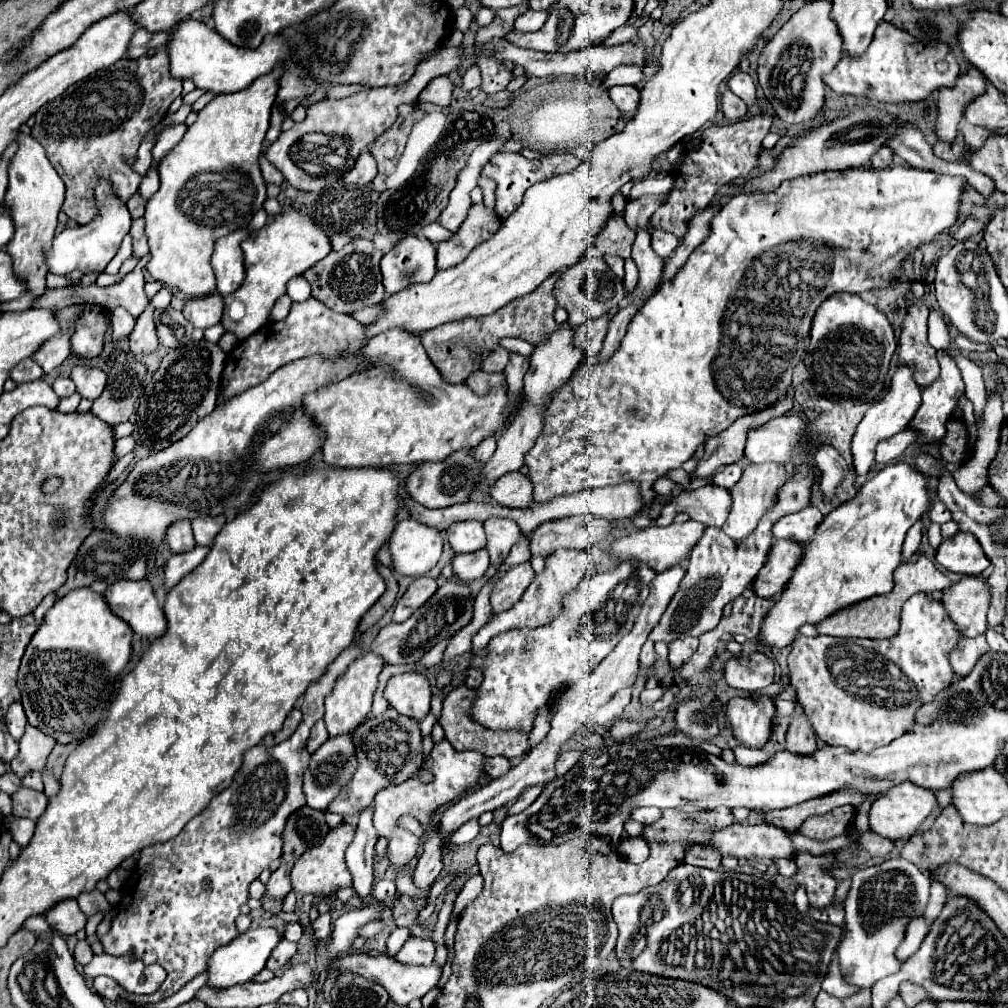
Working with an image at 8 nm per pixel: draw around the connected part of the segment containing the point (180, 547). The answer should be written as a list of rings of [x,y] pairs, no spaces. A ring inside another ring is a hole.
[[[179,519],[177,523],[171,523],[169,531],[165,533],[165,543],[171,547],[173,553],[189,551],[195,545],[189,519]]]

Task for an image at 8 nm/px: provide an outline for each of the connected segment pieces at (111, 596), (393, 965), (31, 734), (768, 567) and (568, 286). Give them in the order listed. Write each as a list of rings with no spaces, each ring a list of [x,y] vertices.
[[[149,579],[117,581],[105,589],[103,597],[109,609],[127,621],[133,633],[157,639],[163,635],[163,631],[167,631],[167,619],[155,599]]]
[[[361,953],[361,955],[345,955],[339,959],[339,969],[337,969],[337,975],[343,973],[343,971],[351,971],[351,973],[359,973],[363,975],[365,979],[373,981],[373,983],[379,983],[387,989],[389,997],[397,1003],[397,1005],[407,1005],[411,999],[421,999],[425,993],[429,993],[441,979],[441,973],[443,973],[443,967],[439,967],[435,961],[429,965],[429,967],[409,967],[409,965],[403,965],[391,957],[383,957],[383,955],[369,955],[369,953]]]
[[[27,725],[25,735],[19,741],[19,755],[11,761],[11,771],[15,775],[21,775],[21,779],[31,773],[31,771],[43,771],[47,757],[51,753],[51,749],[55,747],[55,739],[37,731],[35,727]]]
[[[777,541],[771,545],[767,561],[753,581],[753,591],[757,591],[763,599],[777,597],[777,593],[781,593],[785,583],[791,579],[801,553],[803,547],[793,541]]]
[[[593,247],[581,257],[581,261],[569,269],[565,269],[559,279],[555,281],[555,301],[559,307],[563,307],[569,313],[569,323],[577,329],[583,323],[601,317],[605,311],[619,305],[623,299],[623,281],[609,269],[609,265],[603,261]]]

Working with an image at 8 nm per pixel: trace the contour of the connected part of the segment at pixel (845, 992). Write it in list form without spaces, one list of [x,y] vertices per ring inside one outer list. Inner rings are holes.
[[[837,953],[833,955],[833,961],[829,965],[829,973],[827,973],[825,981],[823,981],[823,991],[827,991],[833,997],[841,997],[841,999],[853,995],[855,991],[859,991],[859,987],[853,987],[843,979],[843,975],[839,971],[839,963],[837,963]]]

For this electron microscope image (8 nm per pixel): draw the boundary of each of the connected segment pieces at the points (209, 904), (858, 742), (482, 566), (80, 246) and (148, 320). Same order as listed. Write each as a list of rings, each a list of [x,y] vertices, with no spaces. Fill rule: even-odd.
[[[353,641],[329,665],[329,671],[325,671],[325,675],[317,683],[309,685],[309,691],[305,691],[303,701],[299,705],[303,719],[301,719],[297,731],[289,739],[285,739],[283,743],[279,743],[271,749],[267,749],[263,745],[249,749],[245,753],[243,767],[233,777],[233,783],[225,791],[221,791],[217,797],[213,797],[213,801],[203,809],[203,813],[193,817],[177,837],[173,837],[165,843],[149,845],[141,851],[137,871],[133,873],[133,879],[131,879],[133,891],[129,893],[129,899],[127,899],[127,897],[123,897],[123,889],[121,889],[121,901],[119,901],[119,909],[111,921],[111,931],[107,935],[99,937],[99,941],[103,945],[103,951],[109,955],[135,955],[143,963],[159,963],[167,971],[167,979],[159,987],[157,993],[131,995],[131,993],[125,993],[125,989],[119,987],[119,983],[115,983],[113,979],[99,977],[99,979],[93,979],[93,987],[99,997],[103,997],[111,1003],[127,1001],[133,1005],[163,1001],[163,999],[171,997],[173,993],[177,993],[195,975],[205,973],[211,953],[219,947],[223,947],[225,943],[233,941],[239,935],[237,927],[235,927],[235,919],[239,915],[241,905],[245,905],[249,899],[249,885],[255,879],[259,879],[261,871],[265,871],[273,859],[281,857],[285,823],[293,811],[297,811],[305,805],[303,773],[305,773],[305,767],[309,767],[309,759],[311,759],[311,753],[305,747],[305,743],[309,739],[309,729],[313,727],[315,721],[323,719],[323,699],[325,699],[325,695],[331,693],[335,679],[341,673],[345,673],[349,663],[355,661],[359,655],[361,655],[361,647],[357,641]]]
[[[917,593],[913,595],[905,605],[903,605],[903,613],[901,613],[901,629],[897,635],[889,637],[889,639],[839,639],[839,637],[829,637],[829,635],[817,635],[817,637],[805,637],[799,635],[799,639],[795,639],[791,653],[787,657],[787,665],[789,665],[789,683],[795,687],[797,697],[799,697],[799,705],[805,709],[807,717],[813,723],[813,729],[817,733],[817,737],[829,745],[845,745],[849,749],[859,749],[859,751],[873,751],[875,747],[887,745],[889,741],[893,741],[895,737],[903,735],[909,727],[913,727],[913,719],[915,719],[915,711],[925,703],[931,701],[939,691],[947,689],[953,683],[953,669],[949,665],[949,651],[955,647],[957,639],[961,639],[957,627],[953,625],[953,621],[947,617],[943,605],[939,601],[929,601],[927,595]]]
[[[485,549],[475,551],[475,553],[467,553],[467,555],[455,555],[455,559],[453,559],[455,575],[465,581],[473,581],[473,579],[483,577],[489,567],[491,567],[489,553]]]
[[[99,179],[97,181],[95,201],[97,201],[97,219],[89,221],[87,225],[65,227],[61,233],[57,233],[53,237],[51,249],[45,253],[45,261],[47,261],[51,273],[67,275],[67,273],[71,273],[75,269],[79,269],[83,273],[91,273],[91,271],[101,273],[107,267],[107,263],[117,255],[117,251],[121,247],[121,239],[131,229],[127,205],[115,193],[109,179]]]
[[[149,303],[147,309],[137,317],[137,323],[135,323],[135,329],[131,331],[129,335],[129,347],[131,347],[131,353],[141,357],[145,353],[151,353],[159,347],[159,341],[157,341],[157,333],[155,333],[155,319],[153,319],[153,311],[155,307]]]

